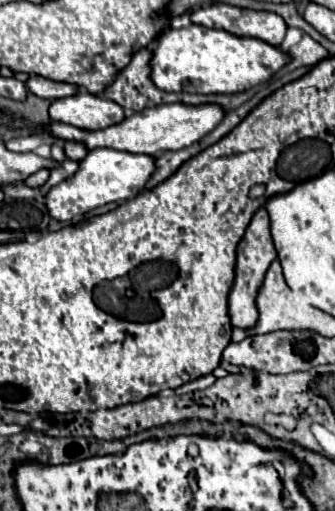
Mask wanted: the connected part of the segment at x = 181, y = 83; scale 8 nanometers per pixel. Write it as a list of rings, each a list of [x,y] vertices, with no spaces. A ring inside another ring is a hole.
[[[189,25],[185,29],[169,29],[159,35],[151,59],[151,79],[163,91],[229,95],[269,81],[289,61],[289,53],[261,39],[237,37],[229,31]]]

